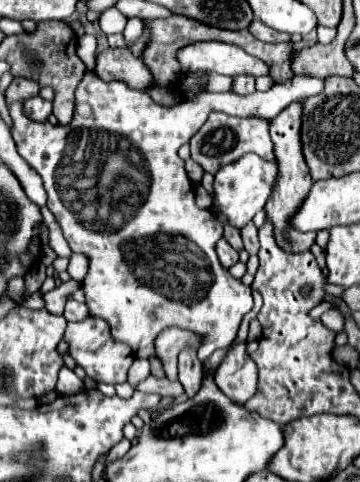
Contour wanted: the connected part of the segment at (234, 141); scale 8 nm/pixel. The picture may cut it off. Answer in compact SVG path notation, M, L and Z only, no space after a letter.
M212 112L206 120L206 124L196 132L196 136L190 138L190 150L192 158L210 174L216 174L220 166L230 164L234 160L240 160L244 154L254 152L262 156L264 160L274 160L272 154L272 140L268 134L268 122L262 118L236 118L224 112Z

